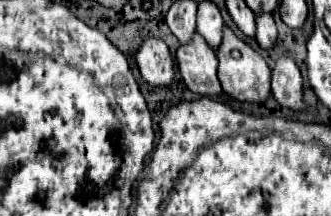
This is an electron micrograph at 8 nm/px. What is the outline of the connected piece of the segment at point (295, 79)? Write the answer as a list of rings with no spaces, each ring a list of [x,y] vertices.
[[[279,57],[273,71],[271,71],[271,91],[273,97],[285,105],[291,107],[295,111],[303,109],[303,101],[301,101],[301,91],[303,91],[303,83],[301,83],[301,71],[295,65],[295,61],[291,57]]]

